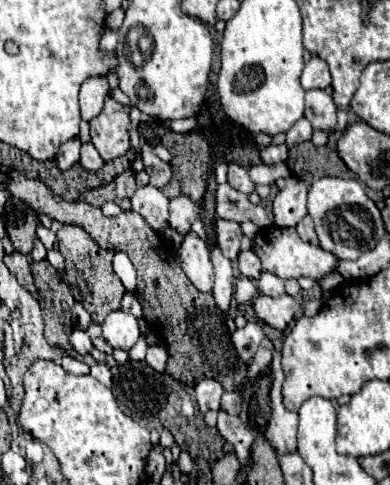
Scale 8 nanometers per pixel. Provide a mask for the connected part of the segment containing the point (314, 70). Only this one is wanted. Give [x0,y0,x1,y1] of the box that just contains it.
[301,57,331,89]

